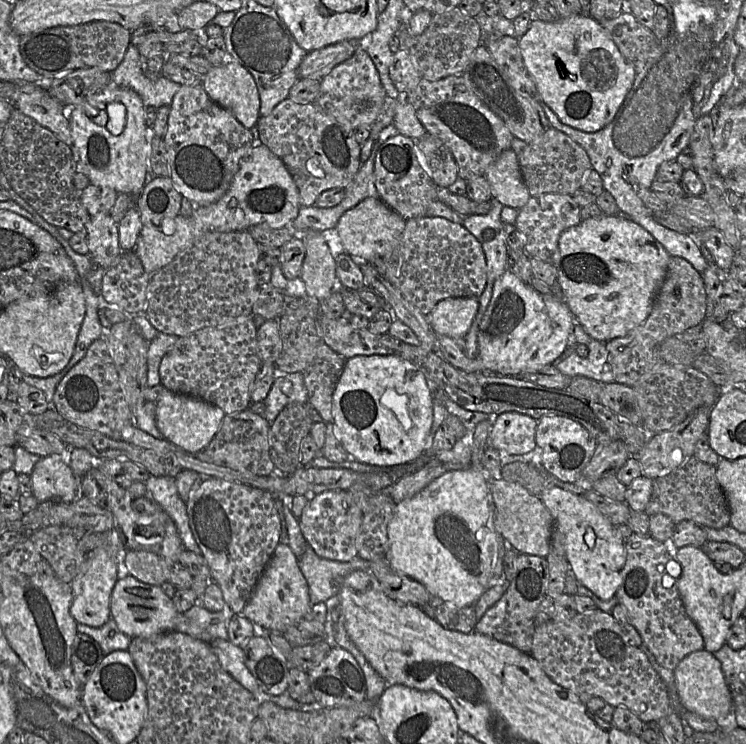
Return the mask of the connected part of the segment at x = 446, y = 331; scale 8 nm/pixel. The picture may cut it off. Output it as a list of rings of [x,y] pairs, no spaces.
[[[447,298],[440,301],[428,316],[436,335],[465,337],[478,311],[478,298]]]

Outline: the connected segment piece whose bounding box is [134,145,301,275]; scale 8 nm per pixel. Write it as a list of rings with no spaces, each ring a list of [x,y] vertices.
[[[265,145],[252,146],[241,160],[229,189],[217,202],[196,206],[188,217],[178,214],[163,218],[159,224],[143,225],[134,252],[151,275],[206,232],[245,231],[261,223],[272,228],[290,226],[300,207],[297,186],[283,161]]]

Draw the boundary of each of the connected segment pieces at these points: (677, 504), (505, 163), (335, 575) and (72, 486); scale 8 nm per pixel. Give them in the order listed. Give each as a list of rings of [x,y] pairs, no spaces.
[[[691,456],[682,467],[652,480],[652,494],[645,509],[648,516],[661,513],[675,524],[692,521],[701,527],[714,529],[730,525],[730,511],[725,494],[716,478],[716,466]]]
[[[512,148],[498,156],[487,168],[485,177],[491,185],[493,198],[504,206],[519,210],[531,197],[521,174],[518,156]]]
[[[307,545],[305,552],[298,559],[299,568],[309,588],[309,603],[312,607],[338,594],[342,580],[350,573],[363,570],[370,571],[371,562],[359,557],[340,562],[319,557]]]
[[[67,456],[42,457],[30,476],[32,494],[39,503],[49,500],[72,503],[79,496],[78,478],[67,463]]]

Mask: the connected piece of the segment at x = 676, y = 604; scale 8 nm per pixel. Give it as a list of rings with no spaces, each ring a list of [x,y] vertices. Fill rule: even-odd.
[[[632,533],[625,544],[626,561],[616,596],[639,632],[643,643],[664,668],[674,672],[679,662],[692,652],[704,649],[703,637],[687,616],[680,595],[680,565],[663,542]]]

